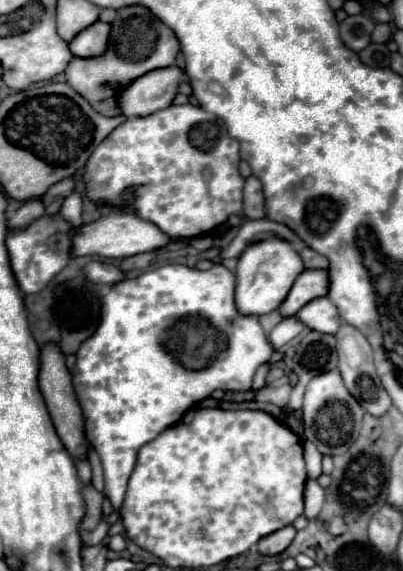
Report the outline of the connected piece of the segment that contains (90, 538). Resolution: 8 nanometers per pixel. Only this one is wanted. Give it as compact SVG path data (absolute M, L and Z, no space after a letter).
M102 520L100 526L96 526L92 532L84 532L80 536L80 540L82 540L84 546L96 546L96 544L100 544L104 540L106 534L108 534L108 524Z

